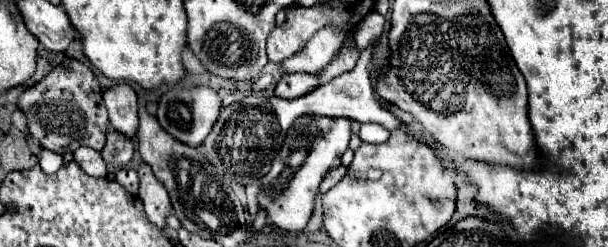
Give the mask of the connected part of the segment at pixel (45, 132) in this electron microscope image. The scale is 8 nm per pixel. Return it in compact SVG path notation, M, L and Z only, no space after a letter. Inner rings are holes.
M76 60L54 68L40 84L26 88L18 98L20 110L26 114L30 134L42 144L42 148L56 154L72 152L78 144L86 144L94 150L102 150L108 130L108 112L102 102L102 90L92 74L92 70ZM64 132L84 132L82 134L64 134Z

